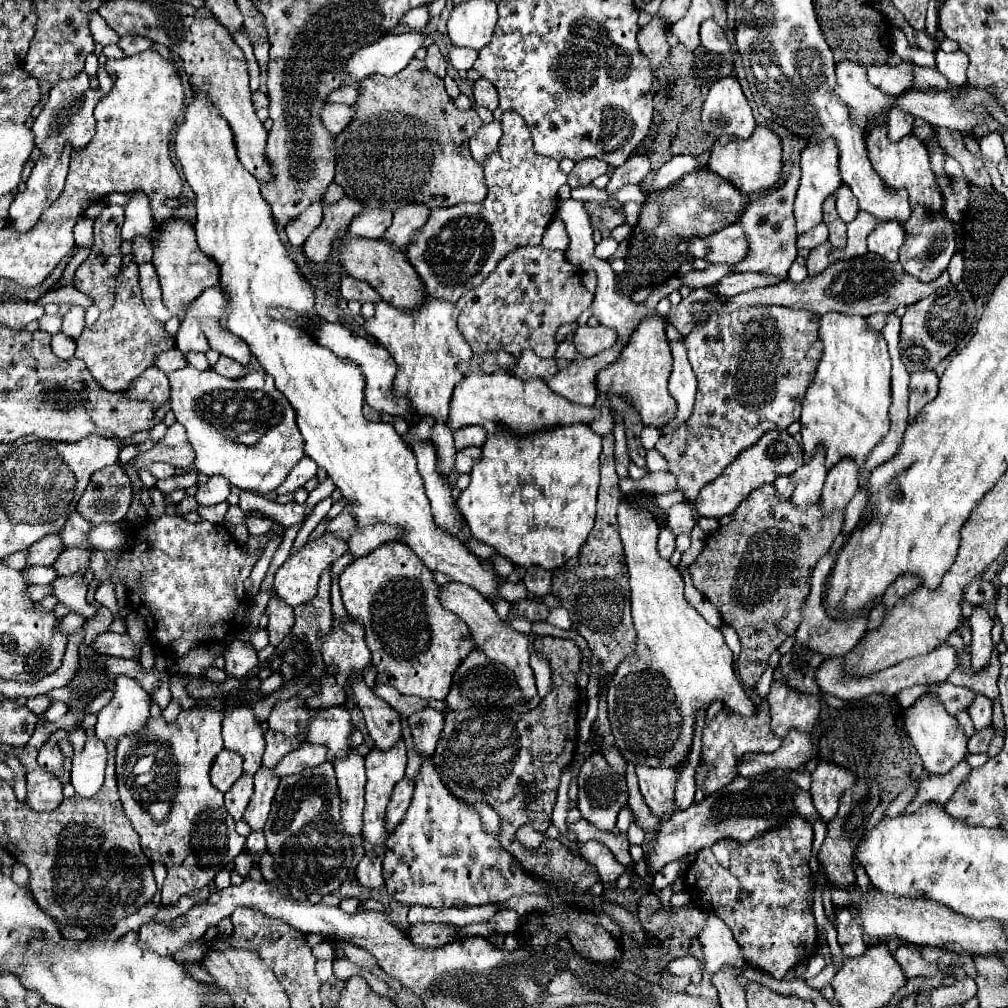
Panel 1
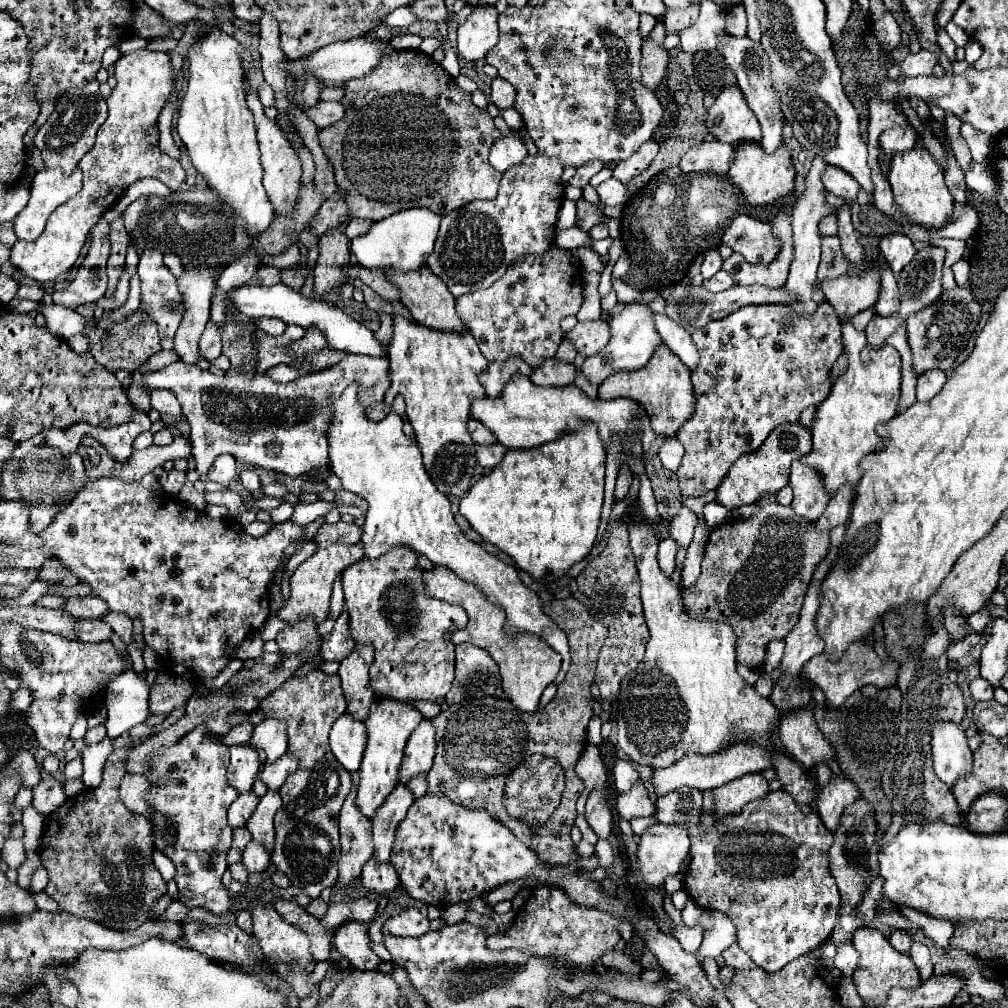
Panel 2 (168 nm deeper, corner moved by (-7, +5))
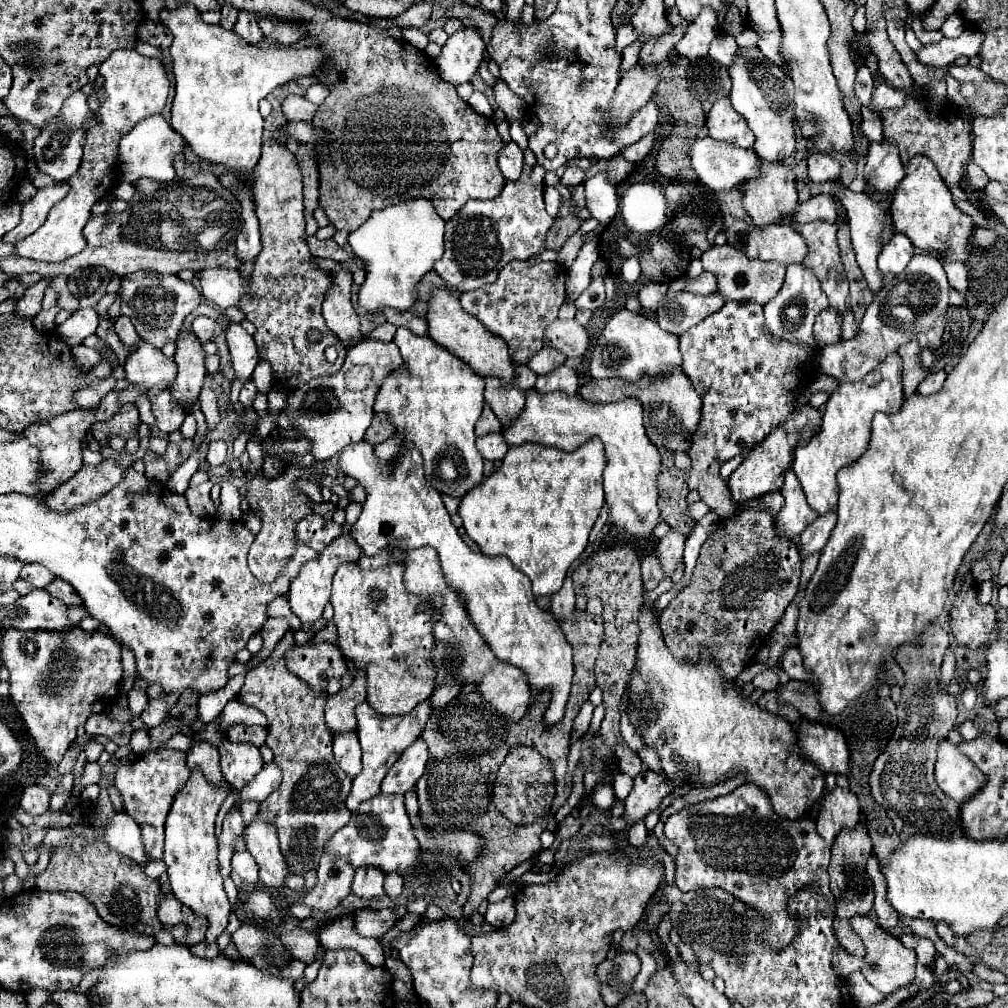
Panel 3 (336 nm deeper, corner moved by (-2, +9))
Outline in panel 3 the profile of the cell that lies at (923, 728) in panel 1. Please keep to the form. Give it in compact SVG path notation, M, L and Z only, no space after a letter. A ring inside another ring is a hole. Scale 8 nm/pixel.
M943 739L937 749L935 779L941 791L963 803L985 785L985 775L965 757L955 743Z

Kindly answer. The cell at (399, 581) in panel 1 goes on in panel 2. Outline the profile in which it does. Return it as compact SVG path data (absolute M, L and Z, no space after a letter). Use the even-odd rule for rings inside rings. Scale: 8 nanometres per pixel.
M392 549L392 553L376 561L360 559L342 573L342 589L352 639L374 647L374 663L370 667L374 693L402 703L442 699L454 681L454 645L444 635L462 629L468 623L468 615L460 605L424 595L418 553Z

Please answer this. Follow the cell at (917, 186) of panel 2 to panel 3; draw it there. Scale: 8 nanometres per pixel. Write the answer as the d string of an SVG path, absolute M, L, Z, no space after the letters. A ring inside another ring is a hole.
M913 157L905 167L905 177L893 191L891 217L895 231L905 233L917 249L937 249L943 253L943 261L967 261L973 221L957 209L947 185L939 177L939 171L929 157Z

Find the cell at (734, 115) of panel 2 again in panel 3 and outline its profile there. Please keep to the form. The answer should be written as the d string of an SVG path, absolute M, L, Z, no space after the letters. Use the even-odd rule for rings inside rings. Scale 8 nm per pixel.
M727 95L719 97L711 111L707 113L707 121L705 121L707 129L709 129L709 137L713 139L723 139L723 141L731 141L737 147L751 147L755 137L747 125L747 121L743 121L743 117L739 113L735 113L731 101Z

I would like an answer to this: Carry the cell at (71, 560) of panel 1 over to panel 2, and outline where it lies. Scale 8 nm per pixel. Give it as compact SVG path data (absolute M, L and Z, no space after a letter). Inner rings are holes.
M52 559L44 561L44 565L40 567L38 573L40 573L40 575L38 575L40 581L60 583L60 585L68 585L68 587L72 587L72 585L78 583L78 579L76 579L72 573L68 573L68 569L64 569L64 567L60 565L60 561L52 561Z

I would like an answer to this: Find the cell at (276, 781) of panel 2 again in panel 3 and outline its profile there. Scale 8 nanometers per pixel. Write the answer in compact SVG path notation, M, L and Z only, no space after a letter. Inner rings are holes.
M265 763L263 769L259 771L259 775L253 777L253 781L249 781L241 791L239 791L239 803L253 799L253 801L263 801L267 799L279 785L281 785L283 773L279 773L279 765Z

